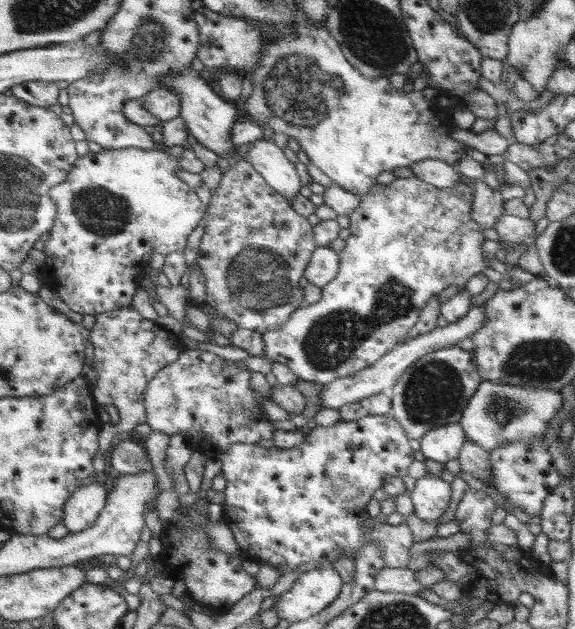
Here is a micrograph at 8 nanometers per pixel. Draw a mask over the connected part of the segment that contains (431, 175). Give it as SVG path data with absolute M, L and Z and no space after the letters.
M428 159L416 163L413 165L412 171L416 173L418 178L444 189L456 187L462 181L461 173L458 169L440 159Z

